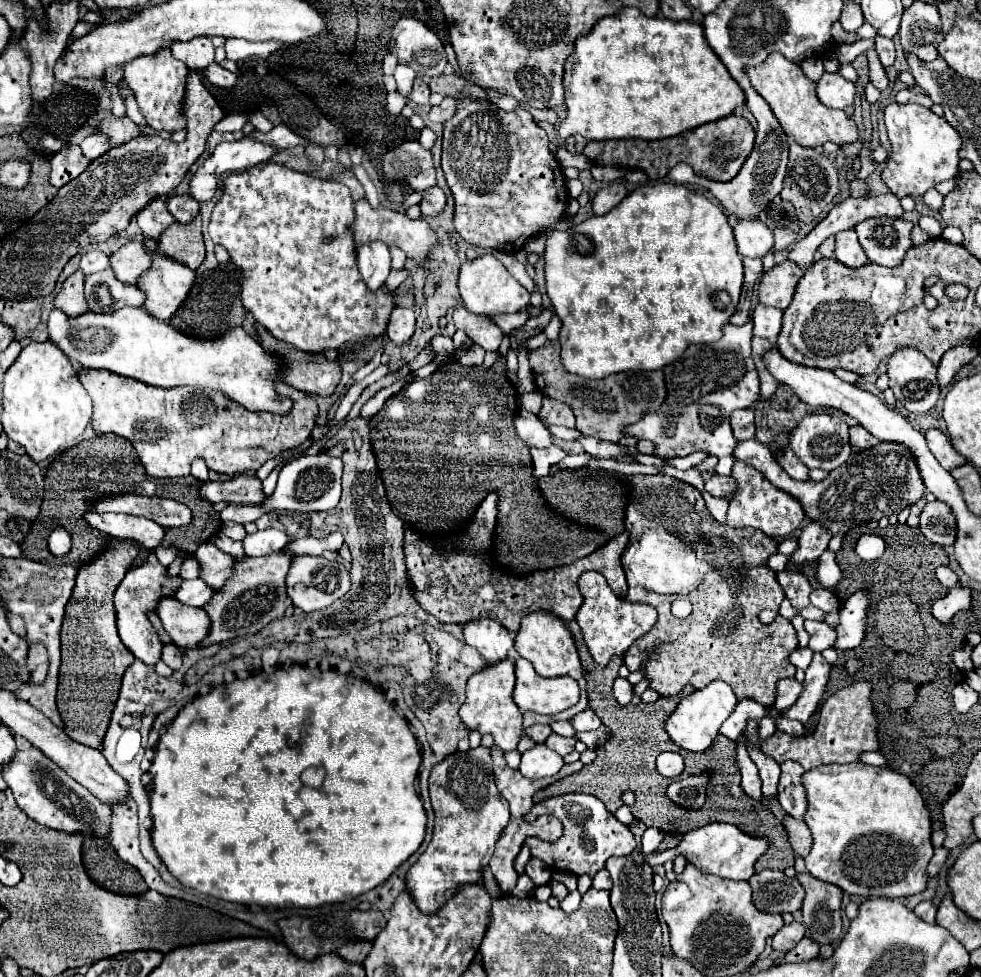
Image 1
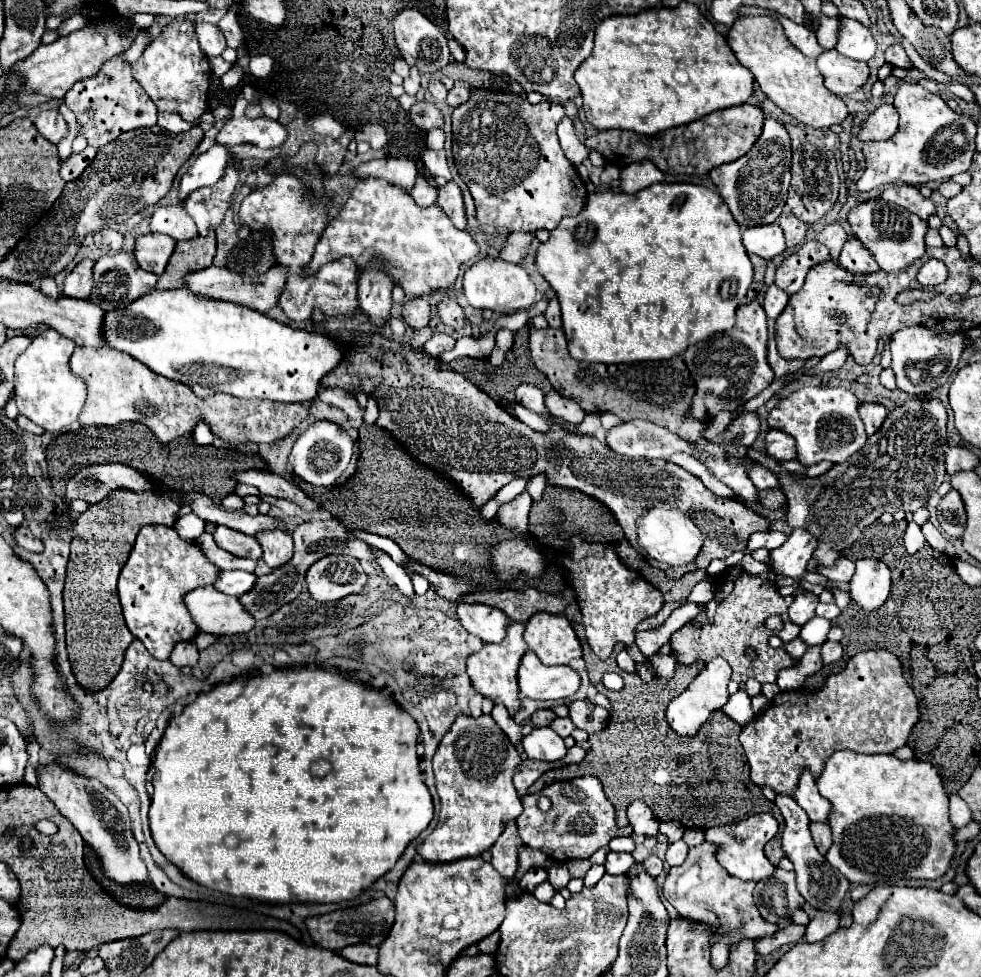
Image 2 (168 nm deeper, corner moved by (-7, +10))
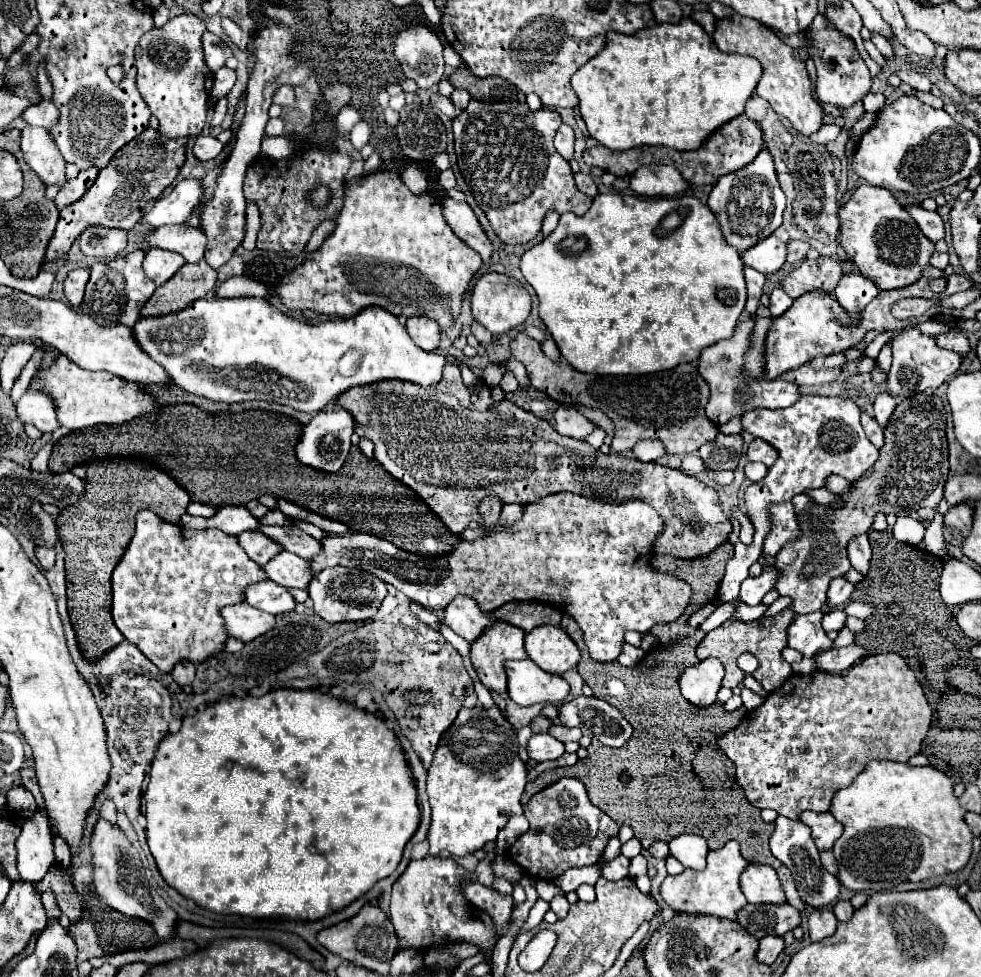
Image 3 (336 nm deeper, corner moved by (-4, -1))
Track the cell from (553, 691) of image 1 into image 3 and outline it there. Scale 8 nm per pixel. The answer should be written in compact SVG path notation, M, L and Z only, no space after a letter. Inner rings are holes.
M532 659L508 661L508 697L520 707L536 703L562 703L570 695L570 685L564 677L542 671Z

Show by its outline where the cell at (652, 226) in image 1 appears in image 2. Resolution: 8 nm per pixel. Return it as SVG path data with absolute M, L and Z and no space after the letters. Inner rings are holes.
M661 182L653 184L645 190L639 190L637 194L623 194L613 190L595 190L589 194L585 202L585 210L577 216L563 218L557 228L549 232L549 240L541 242L535 254L535 266L539 274L551 284L551 288L557 294L559 306L561 306L561 320L563 320L563 332L569 342L569 354L577 360L587 362L603 362L603 364L619 364L619 362L647 362L647 360L669 360L681 352L687 350L687 346L693 346L717 332L725 332L735 326L735 312L745 302L747 288L753 278L753 266L751 260L741 244L741 228L737 222L733 222L733 216L729 214L729 208L725 202L721 202L721 196L705 186L687 184L687 182Z

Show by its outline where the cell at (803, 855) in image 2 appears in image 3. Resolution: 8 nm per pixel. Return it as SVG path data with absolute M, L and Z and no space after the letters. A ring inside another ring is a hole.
M778 815L778 819L774 823L776 823L776 831L770 837L770 851L778 861L782 861L782 865L786 865L790 869L790 873L796 881L798 895L804 901L804 905L812 907L812 909L832 907L840 895L840 881L836 875L824 871L824 867L818 859L818 849L812 841L812 835L810 835L810 827L806 827L800 821L792 821L788 817L782 817L782 815Z

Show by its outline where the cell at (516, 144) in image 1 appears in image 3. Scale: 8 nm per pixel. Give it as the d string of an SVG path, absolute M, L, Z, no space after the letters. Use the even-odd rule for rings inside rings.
M472 99L470 105L452 119L452 131L454 131L454 149L458 157L458 169L466 177L466 183L478 203L478 207L486 213L494 233L502 241L502 245L522 245L532 241L538 231L542 229L542 221L548 211L562 213L576 213L584 215L592 199L578 191L574 183L574 173L564 161L556 149L554 149L554 135L558 127L562 125L562 119L552 109L540 109L532 113L526 103L484 103Z

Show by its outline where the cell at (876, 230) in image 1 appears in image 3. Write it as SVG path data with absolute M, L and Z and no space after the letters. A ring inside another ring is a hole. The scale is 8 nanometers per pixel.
M858 187L850 201L840 207L840 243L858 271L870 277L878 289L900 289L920 279L924 265L934 253L934 245L922 235L918 225L902 209L888 189Z

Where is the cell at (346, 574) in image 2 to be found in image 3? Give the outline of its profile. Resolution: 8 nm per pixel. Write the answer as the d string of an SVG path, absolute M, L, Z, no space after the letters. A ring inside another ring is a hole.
M330 567L314 575L314 581L310 581L308 587L310 599L314 601L314 611L328 623L340 623L340 621L364 621L372 619L386 597L386 585L382 579L374 577L372 573L366 573L362 569L340 569Z

